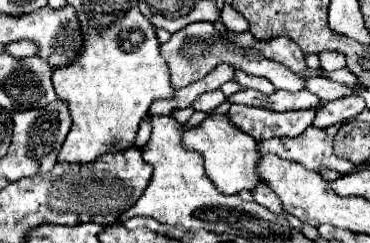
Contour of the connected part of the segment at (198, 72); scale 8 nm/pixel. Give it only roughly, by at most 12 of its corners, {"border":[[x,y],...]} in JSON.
{"border":[[195,22],[161,44],[171,86],[205,78],[217,64],[299,92],[305,78],[257,50],[243,52]]}

